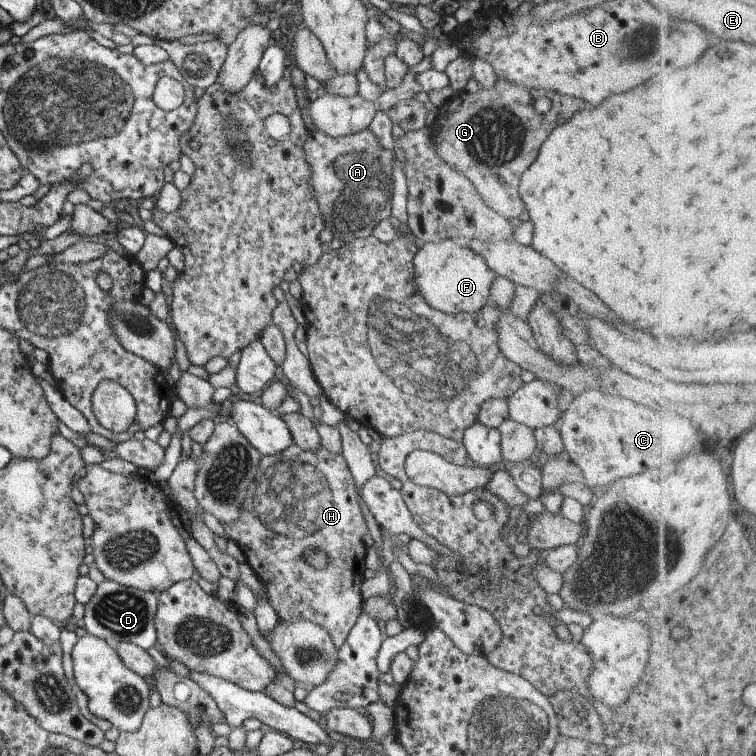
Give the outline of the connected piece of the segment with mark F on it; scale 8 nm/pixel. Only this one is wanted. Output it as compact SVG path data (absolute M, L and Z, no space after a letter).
M445 239L438 240L436 243L424 243L415 252L412 264L411 274L413 274L413 282L417 286L417 292L421 294L425 304L436 311L448 315L472 314L489 302L489 286L491 286L495 274L487 268L485 260L481 256L477 256L477 253L474 253L464 241Z

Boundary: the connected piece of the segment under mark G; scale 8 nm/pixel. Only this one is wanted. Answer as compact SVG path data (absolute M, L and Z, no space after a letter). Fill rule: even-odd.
M497 80L493 87L484 89L479 87L475 93L465 91L455 93L437 111L435 120L435 141L436 155L445 163L464 176L474 186L481 200L504 219L517 218L523 212L524 204L518 193L523 170L535 160L539 144L549 136L549 132L565 122L569 116L573 116L577 110L585 108L585 102L575 97L553 94L551 106L544 115L533 112L533 94L535 90L525 87L518 87L515 83L506 80Z

